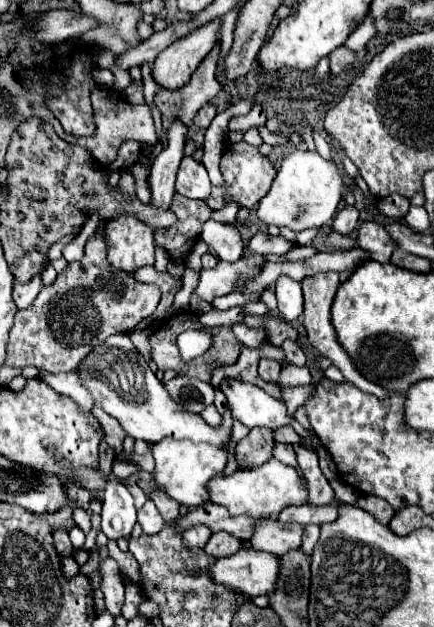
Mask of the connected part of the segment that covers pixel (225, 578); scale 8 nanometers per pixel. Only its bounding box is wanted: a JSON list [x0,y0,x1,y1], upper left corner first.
[204,549,280,597]

